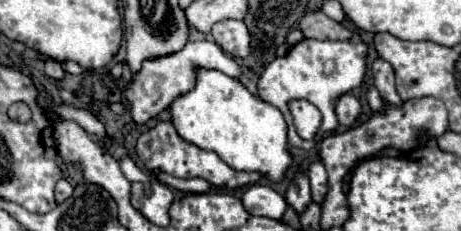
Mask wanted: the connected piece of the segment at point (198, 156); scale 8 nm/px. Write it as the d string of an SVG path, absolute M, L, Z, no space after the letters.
M159 122L155 128L151 128L139 136L137 158L149 172L161 170L161 172L167 172L177 178L197 178L199 176L199 178L209 180L217 188L251 186L261 178L261 174L257 174L257 172L237 172L237 170L229 168L215 152L201 150L199 146L183 140L171 122Z

